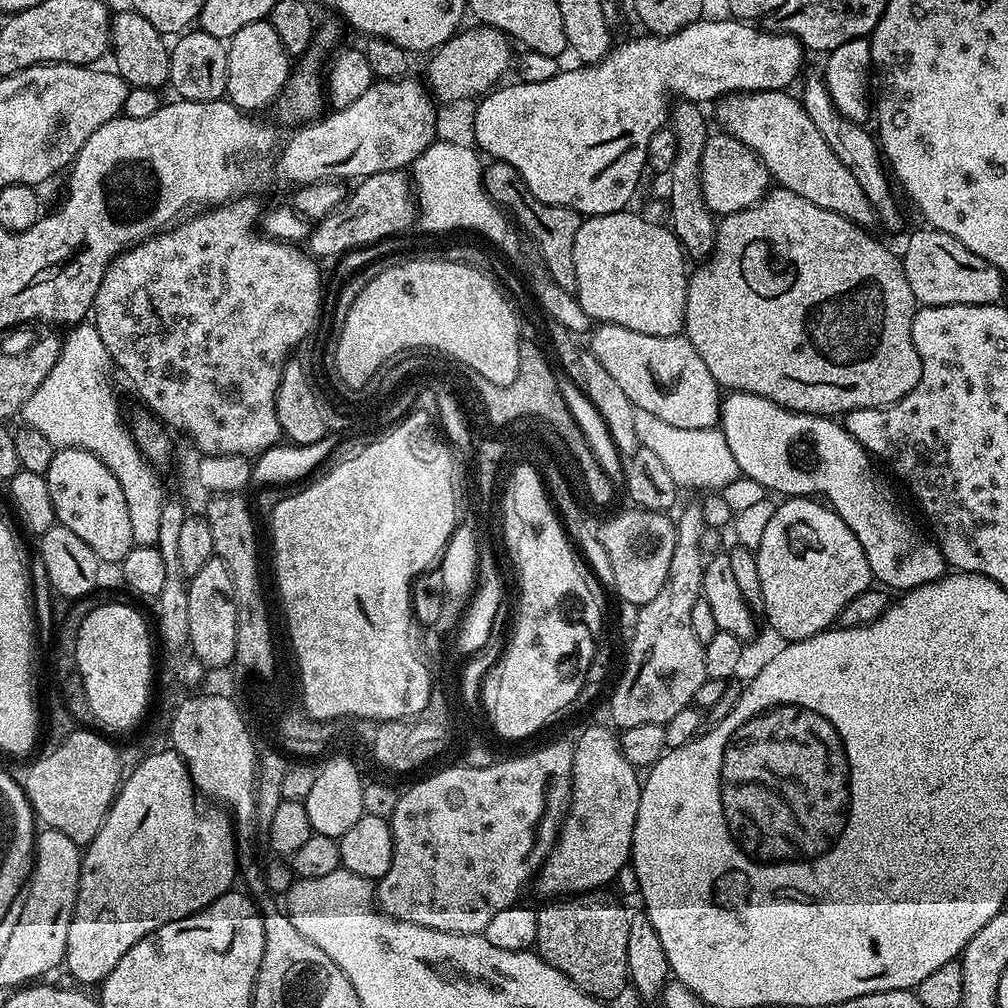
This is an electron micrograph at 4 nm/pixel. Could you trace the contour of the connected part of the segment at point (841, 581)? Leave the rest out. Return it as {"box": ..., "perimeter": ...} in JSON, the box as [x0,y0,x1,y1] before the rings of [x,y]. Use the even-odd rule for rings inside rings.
{"box":[754,498,874,642],"perimeter":[[[788,498],[780,503],[773,507],[770,523],[762,533],[762,542],[754,551],[758,578],[762,582],[763,619],[768,619],[769,626],[781,636],[781,641],[791,642],[827,632],[839,621],[846,602],[873,587],[874,581],[862,542],[858,542],[854,530],[850,530],[827,503],[816,498]]]}

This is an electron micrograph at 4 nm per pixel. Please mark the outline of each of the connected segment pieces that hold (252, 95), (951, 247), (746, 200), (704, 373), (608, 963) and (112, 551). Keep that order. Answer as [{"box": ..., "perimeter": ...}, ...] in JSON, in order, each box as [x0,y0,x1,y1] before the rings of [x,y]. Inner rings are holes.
[{"box":[226,20,290,114],"perimeter":[[[267,20],[250,22],[250,26],[242,26],[242,30],[238,30],[238,34],[227,41],[227,45],[226,99],[241,112],[249,114],[256,114],[259,108],[264,108],[267,104],[268,107],[275,105],[288,81],[290,57],[278,34],[274,34],[274,26]]]},{"box":[902,226,1006,306],"perimeter":[[[923,226],[908,240],[908,245],[902,251],[906,282],[910,282],[910,290],[914,294],[917,305],[920,306],[950,306],[951,304],[995,304],[1004,292],[1006,277],[986,258],[978,258],[974,250],[966,250],[958,238],[950,238],[950,234],[939,232],[937,228]]]},{"box":[700,134,770,217],"perimeter":[[[727,134],[709,135],[706,150],[702,154],[700,167],[700,181],[702,194],[706,206],[721,217],[726,217],[732,212],[746,210],[752,204],[757,204],[770,188],[768,168],[756,157],[756,152],[750,150],[734,137]]]},{"box":[586,323,722,430],"perimeter":[[[597,323],[586,341],[594,358],[598,358],[598,362],[602,362],[602,366],[613,376],[614,382],[622,386],[633,408],[650,410],[650,414],[662,418],[662,422],[670,422],[670,426],[682,426],[686,430],[712,430],[719,425],[722,389],[714,374],[706,370],[706,362],[702,362],[698,350],[694,350],[687,336],[638,334],[638,330],[626,330],[626,326]]]},{"box":[534,890,630,1002],"perimeter":[[[593,890],[573,894],[567,898],[557,899],[555,902],[548,902],[545,908],[536,908],[538,918],[538,938],[534,949],[537,956],[554,970],[560,970],[578,986],[587,996],[593,996],[596,1000],[611,1002],[615,996],[624,992],[624,987],[629,987],[628,967],[626,966],[626,938],[630,938],[630,912],[627,912],[608,890]]]},{"box":[43,448,134,565],"perimeter":[[[62,448],[54,454],[54,462],[43,475],[50,486],[56,523],[74,530],[105,565],[119,565],[134,547],[134,533],[130,531],[126,494],[106,462],[81,448]]]}]

